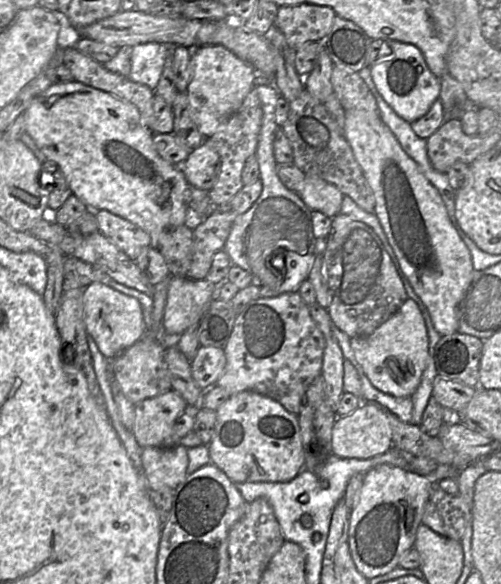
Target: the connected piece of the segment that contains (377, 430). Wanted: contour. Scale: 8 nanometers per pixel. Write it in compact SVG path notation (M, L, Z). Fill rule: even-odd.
M361 403L352 413L337 417L330 441L333 455L347 459L369 459L384 454L392 447L392 432L383 410L372 403Z

